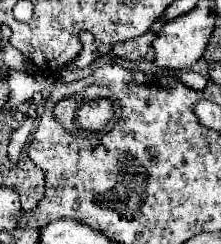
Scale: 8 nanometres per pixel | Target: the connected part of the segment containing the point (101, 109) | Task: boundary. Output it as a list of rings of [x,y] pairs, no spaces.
[[[100,99],[100,101],[88,101],[76,111],[76,121],[82,129],[102,129],[104,123],[108,123],[114,115],[112,101],[110,99]]]

